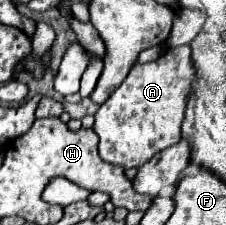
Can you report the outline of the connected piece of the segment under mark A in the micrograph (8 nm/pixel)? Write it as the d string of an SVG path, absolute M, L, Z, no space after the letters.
M188 45L172 47L156 61L144 65L136 63L124 83L96 111L96 123L92 129L100 137L100 157L106 163L124 169L142 167L158 151L178 143L186 101L194 91L196 79L198 75Z

